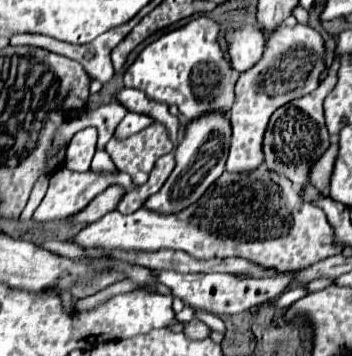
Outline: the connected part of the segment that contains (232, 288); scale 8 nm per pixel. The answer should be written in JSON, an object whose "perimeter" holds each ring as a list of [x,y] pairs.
{"perimeter":[[[160,270],[162,276],[162,284],[166,284],[168,288],[172,288],[172,296],[180,298],[184,304],[198,308],[198,310],[206,310],[212,314],[240,314],[256,304],[264,304],[268,300],[278,298],[286,286],[290,284],[290,276],[278,276],[278,278],[250,278],[250,276],[238,276],[238,274],[218,274],[218,272],[210,272],[210,274],[182,274],[182,272],[172,272],[172,270]]]}

